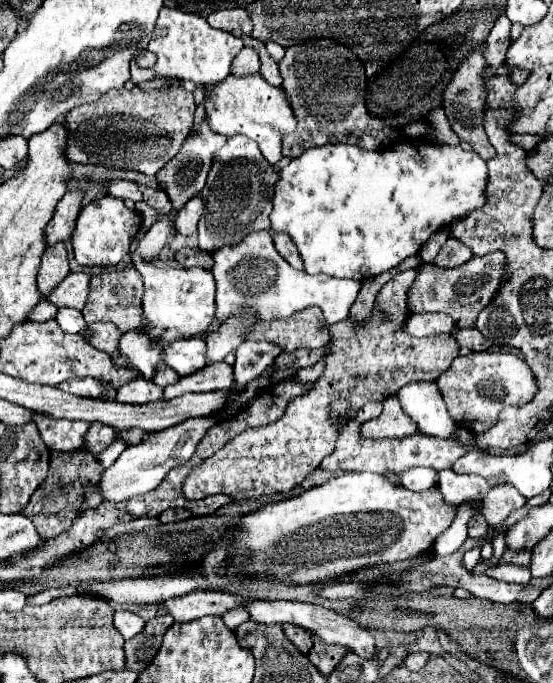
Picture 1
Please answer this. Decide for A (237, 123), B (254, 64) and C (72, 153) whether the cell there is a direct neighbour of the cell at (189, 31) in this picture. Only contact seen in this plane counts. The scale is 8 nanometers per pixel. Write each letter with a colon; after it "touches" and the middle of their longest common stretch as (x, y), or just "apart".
A: touches (222, 80)
B: touches (234, 58)
C: touches (159, 78)

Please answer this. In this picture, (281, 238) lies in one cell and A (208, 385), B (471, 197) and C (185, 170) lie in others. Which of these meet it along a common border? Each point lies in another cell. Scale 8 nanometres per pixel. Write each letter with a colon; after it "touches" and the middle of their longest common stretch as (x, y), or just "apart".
A: apart
B: touches (294, 245)
C: apart

